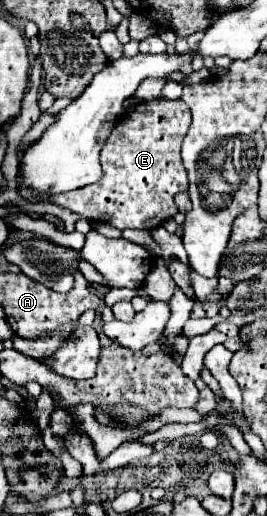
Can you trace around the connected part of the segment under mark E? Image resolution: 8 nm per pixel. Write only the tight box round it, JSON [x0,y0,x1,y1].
[16,98,190,230]

